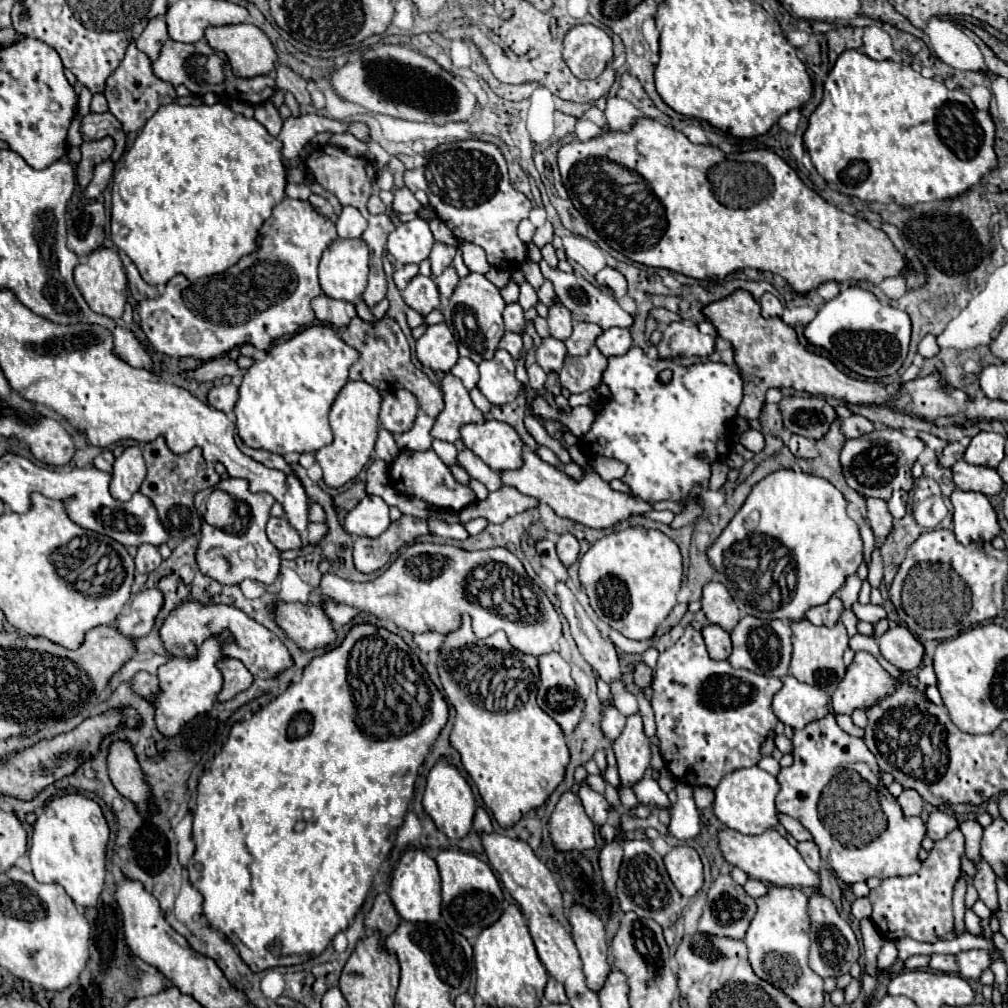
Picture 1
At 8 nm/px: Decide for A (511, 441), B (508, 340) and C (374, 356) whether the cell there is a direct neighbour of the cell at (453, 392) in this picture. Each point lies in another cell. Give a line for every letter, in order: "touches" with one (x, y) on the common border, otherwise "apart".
A: touches (466, 424)
B: apart
C: touches (443, 399)

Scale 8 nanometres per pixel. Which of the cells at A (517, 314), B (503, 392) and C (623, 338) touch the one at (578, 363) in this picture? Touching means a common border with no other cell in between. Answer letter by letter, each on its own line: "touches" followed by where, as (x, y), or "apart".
A: apart
B: apart
C: touches (600, 351)

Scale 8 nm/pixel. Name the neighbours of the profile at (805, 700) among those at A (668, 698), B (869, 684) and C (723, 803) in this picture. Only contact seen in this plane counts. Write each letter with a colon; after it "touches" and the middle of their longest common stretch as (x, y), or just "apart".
A: touches (772, 702)
B: touches (830, 703)
C: apart

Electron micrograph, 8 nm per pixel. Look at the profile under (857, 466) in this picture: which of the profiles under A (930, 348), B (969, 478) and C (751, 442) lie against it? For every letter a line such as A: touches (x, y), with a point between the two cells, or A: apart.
A: apart
B: apart
C: apart

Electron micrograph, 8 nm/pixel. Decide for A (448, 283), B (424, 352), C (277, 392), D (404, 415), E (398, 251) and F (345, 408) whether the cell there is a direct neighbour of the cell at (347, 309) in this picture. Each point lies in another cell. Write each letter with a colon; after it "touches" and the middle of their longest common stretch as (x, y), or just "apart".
A: apart
B: apart
C: touches (326, 324)
D: apart
E: apart
F: apart

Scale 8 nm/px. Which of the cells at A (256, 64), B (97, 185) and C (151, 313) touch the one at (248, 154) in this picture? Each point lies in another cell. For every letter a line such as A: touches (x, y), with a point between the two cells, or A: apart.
A: apart
B: touches (112, 175)
C: touches (237, 261)

